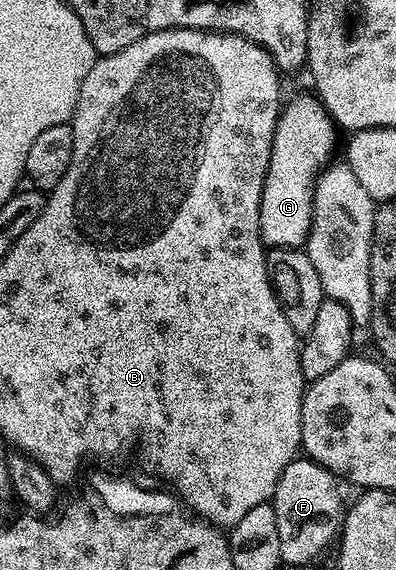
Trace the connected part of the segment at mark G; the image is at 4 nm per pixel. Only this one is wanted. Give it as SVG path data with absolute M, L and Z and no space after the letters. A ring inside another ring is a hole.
M316 96L297 97L286 104L277 118L269 170L265 176L265 186L261 196L261 239L266 246L274 249L300 249L309 240L309 228L313 222L313 187L318 176L334 160L333 148L337 145L338 126L334 125L332 117Z

